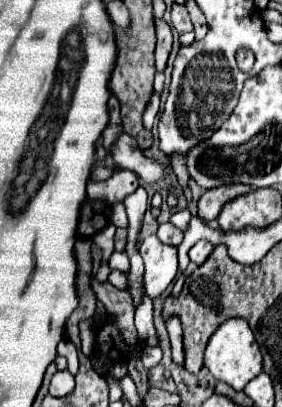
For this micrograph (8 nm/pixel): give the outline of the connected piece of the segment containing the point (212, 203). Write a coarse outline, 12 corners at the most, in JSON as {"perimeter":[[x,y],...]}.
{"perimeter":[[241,183],[207,189],[199,217],[217,219],[221,207],[249,193]]}

